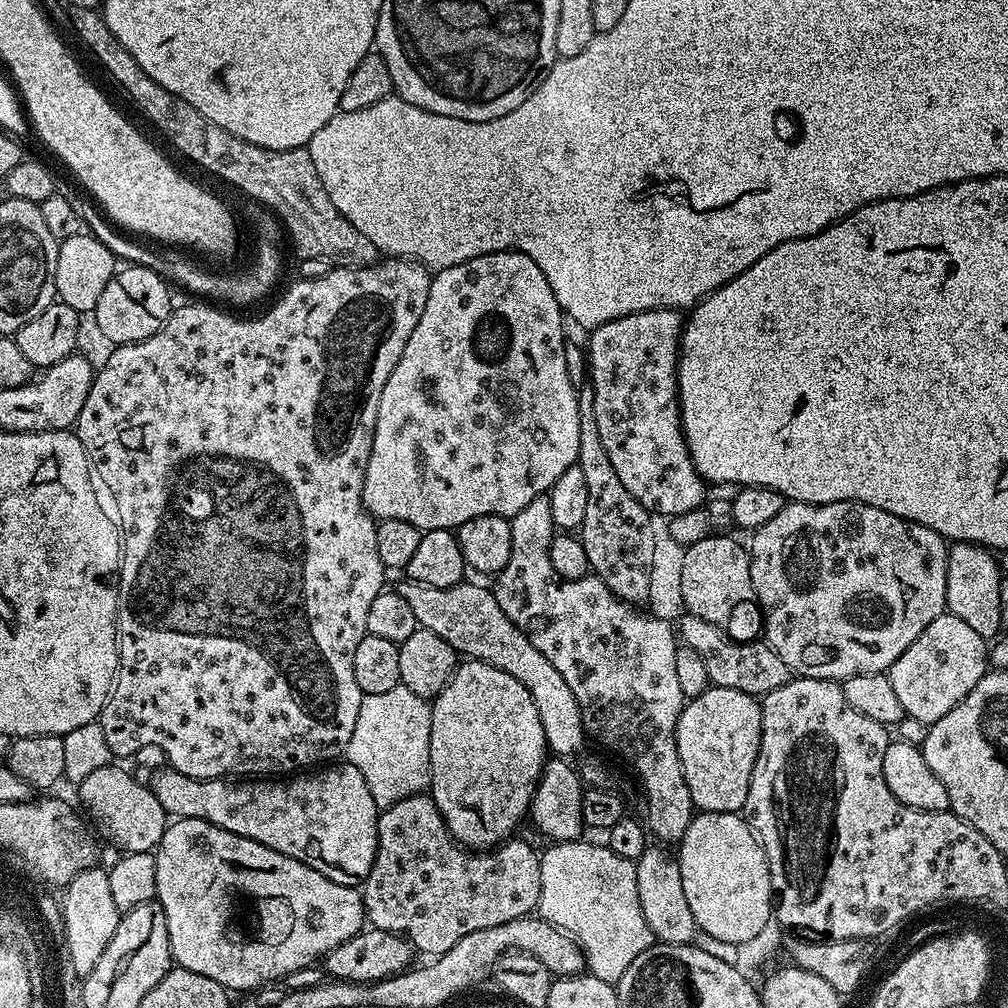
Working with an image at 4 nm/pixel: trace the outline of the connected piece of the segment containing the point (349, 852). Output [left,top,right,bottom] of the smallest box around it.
[150,762,378,885]

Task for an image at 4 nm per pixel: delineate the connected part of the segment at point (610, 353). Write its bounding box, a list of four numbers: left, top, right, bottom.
[586,308,706,518]

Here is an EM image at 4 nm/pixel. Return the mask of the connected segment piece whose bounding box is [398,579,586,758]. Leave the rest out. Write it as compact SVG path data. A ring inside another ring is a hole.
M409 579L403 583L398 591L402 598L406 598L419 627L438 634L438 638L442 638L442 642L449 644L461 657L486 662L510 674L510 678L518 678L518 682L530 690L538 718L542 718L546 742L557 757L572 758L575 752L583 750L586 741L584 723L578 702L574 694L570 694L570 686L566 686L562 674L554 670L554 665L537 650L534 642L530 642L530 638L510 622L510 618L506 618L491 587L461 582L443 588Z

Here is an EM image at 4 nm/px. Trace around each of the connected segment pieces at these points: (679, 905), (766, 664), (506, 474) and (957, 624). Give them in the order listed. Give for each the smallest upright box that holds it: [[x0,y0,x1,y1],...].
[[635,846,698,945],[678,614,790,698],[362,251,578,533],[886,614,989,724]]

